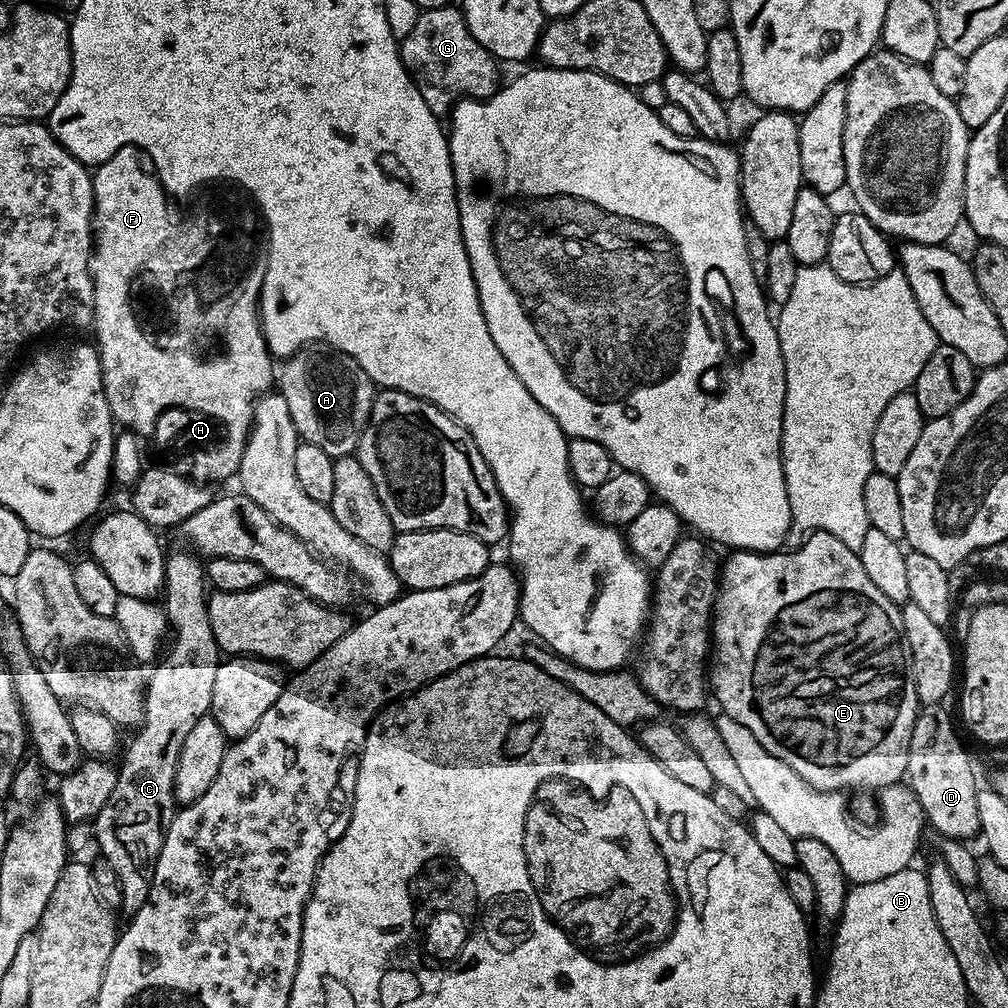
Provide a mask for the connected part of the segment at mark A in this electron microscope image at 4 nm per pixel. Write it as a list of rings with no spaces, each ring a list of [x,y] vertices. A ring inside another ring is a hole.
[[[327,346],[300,348],[283,364],[284,369],[278,372],[278,391],[286,398],[297,437],[305,444],[326,450],[334,458],[353,455],[368,425],[377,393],[368,372],[354,358]]]

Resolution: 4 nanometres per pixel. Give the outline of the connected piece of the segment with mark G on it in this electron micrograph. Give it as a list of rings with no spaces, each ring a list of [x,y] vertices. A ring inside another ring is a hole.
[[[459,7],[423,9],[418,22],[414,22],[414,30],[410,30],[410,34],[402,37],[398,47],[400,60],[418,86],[418,94],[426,98],[426,106],[430,106],[430,110],[437,118],[447,117],[457,103],[465,98],[487,100],[498,91],[498,84],[496,84],[498,61],[476,41],[474,34],[470,34],[468,23],[464,21],[463,11]]]

